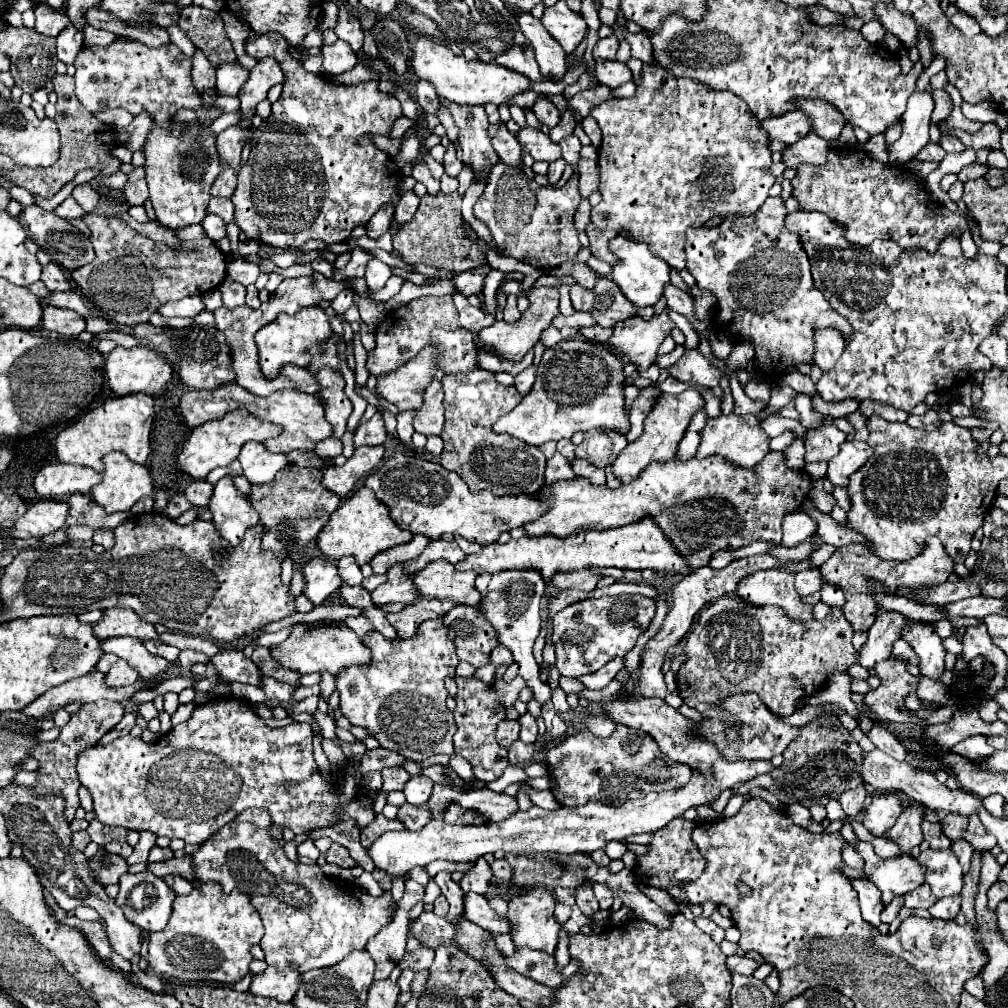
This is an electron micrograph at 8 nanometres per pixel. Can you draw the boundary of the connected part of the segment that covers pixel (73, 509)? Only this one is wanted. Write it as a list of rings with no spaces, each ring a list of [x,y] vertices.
[[[72,494],[68,498],[70,512],[68,512],[68,524],[82,522],[84,526],[90,526],[92,530],[114,530],[126,518],[131,518],[131,512],[118,512],[106,514],[104,508],[100,508],[90,496],[86,494]]]

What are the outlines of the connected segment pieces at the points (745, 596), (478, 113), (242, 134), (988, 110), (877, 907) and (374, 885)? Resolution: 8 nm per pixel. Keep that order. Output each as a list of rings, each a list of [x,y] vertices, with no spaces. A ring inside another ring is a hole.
[[[784,568],[762,570],[746,576],[738,584],[736,594],[742,596],[742,600],[758,606],[776,604],[796,620],[812,620],[812,606],[802,604],[794,588],[794,572],[788,572]]]
[[[446,102],[444,104],[460,134],[458,134],[458,148],[462,150],[462,162],[472,166],[476,176],[488,176],[490,168],[500,162],[500,158],[496,156],[490,138],[486,136],[486,128],[488,124],[488,116],[484,112],[484,106],[460,106],[460,104],[452,104]]]
[[[230,126],[218,134],[216,148],[218,148],[222,164],[226,164],[234,170],[240,166],[240,152],[246,142],[246,136],[250,136],[250,130],[242,128],[242,126]]]
[[[984,102],[984,104],[962,104],[962,114],[968,120],[978,120],[978,122],[992,122],[994,120],[994,104],[992,102]]]
[[[852,880],[852,884],[860,896],[862,918],[872,926],[880,926],[880,912],[884,910],[884,904],[880,900],[880,890],[868,880]]]
[[[364,872],[360,878],[358,878],[358,884],[366,890],[366,892],[370,892],[372,896],[382,896],[384,892],[382,892],[382,888],[378,886],[378,882],[372,878],[372,874],[368,874],[368,872]]]

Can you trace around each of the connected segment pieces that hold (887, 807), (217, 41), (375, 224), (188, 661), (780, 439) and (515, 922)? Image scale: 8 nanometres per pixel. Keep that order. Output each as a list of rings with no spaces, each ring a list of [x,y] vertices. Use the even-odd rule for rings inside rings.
[[[896,792],[874,794],[872,804],[868,806],[862,824],[870,830],[872,836],[884,836],[896,822],[896,816],[900,816],[900,812],[904,810],[902,802],[904,798]]]
[[[192,4],[182,8],[178,24],[212,64],[220,66],[226,62],[236,62],[232,42],[226,36],[219,13]]]
[[[392,204],[382,206],[382,208],[370,218],[370,222],[368,222],[368,226],[366,226],[366,236],[372,238],[372,240],[378,240],[382,234],[386,234],[386,230],[390,228],[392,216],[394,216],[394,206],[392,206]]]
[[[182,650],[178,657],[181,666],[187,669],[189,669],[192,664],[206,664],[208,660],[209,658],[205,654],[196,652],[196,650]]]
[[[786,431],[779,436],[772,438],[770,441],[770,449],[773,451],[784,451],[793,441],[794,434]]]
[[[530,886],[524,888],[518,896],[514,896],[510,900],[508,906],[508,920],[512,920],[512,940],[518,948],[526,946],[526,948],[544,948],[546,952],[554,952],[556,944],[558,944],[558,932],[560,932],[560,924],[554,920],[552,912],[556,906],[556,898],[554,894],[544,888],[544,886]]]

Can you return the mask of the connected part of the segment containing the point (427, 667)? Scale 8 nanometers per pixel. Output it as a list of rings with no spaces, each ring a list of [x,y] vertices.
[[[426,620],[410,640],[386,640],[378,632],[364,638],[372,650],[372,664],[364,668],[346,668],[336,678],[340,692],[340,712],[352,726],[362,726],[382,748],[394,750],[414,762],[434,754],[454,754],[452,736],[456,722],[446,708],[444,678],[454,676],[458,666],[456,646],[442,620]]]

